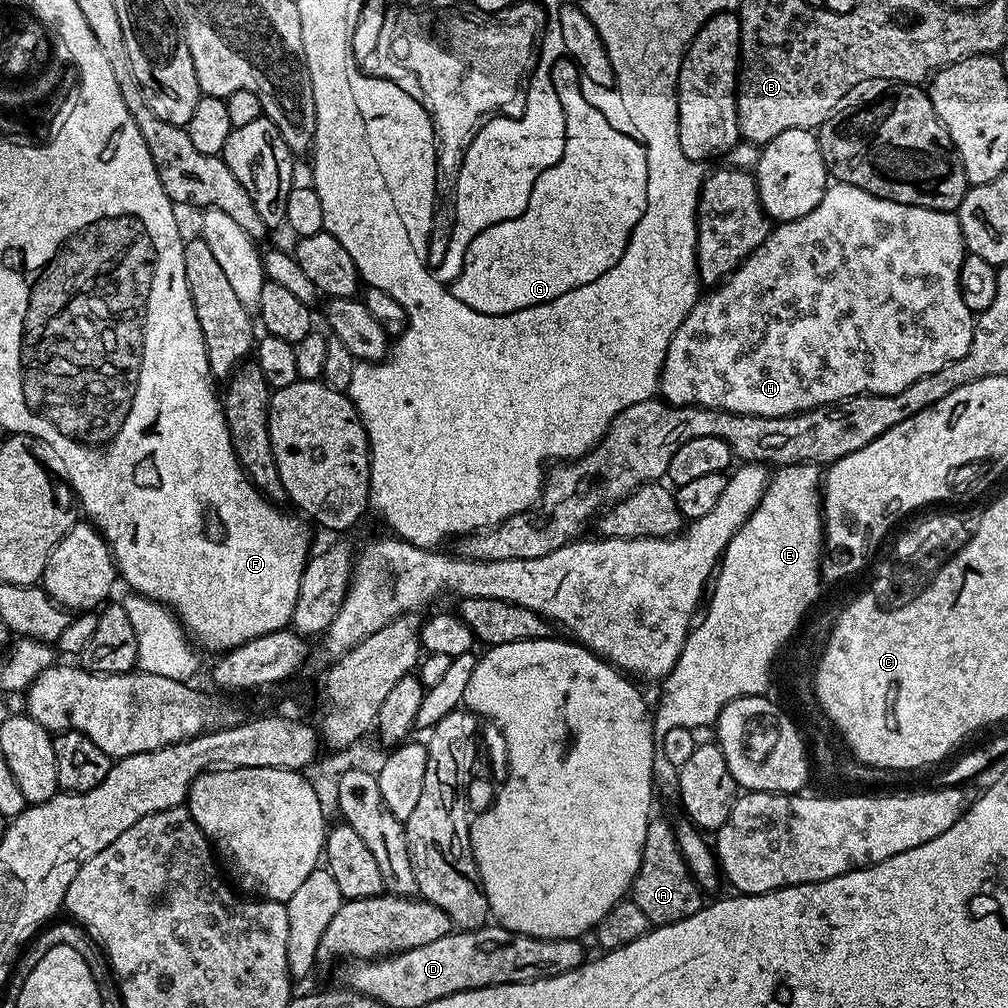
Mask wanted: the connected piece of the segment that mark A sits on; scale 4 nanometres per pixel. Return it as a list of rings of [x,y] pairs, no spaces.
[[[649,819],[646,826],[646,842],[642,846],[642,862],[632,880],[630,899],[646,914],[649,925],[673,924],[690,918],[702,907],[702,889],[690,874],[678,850],[678,838],[673,821]]]

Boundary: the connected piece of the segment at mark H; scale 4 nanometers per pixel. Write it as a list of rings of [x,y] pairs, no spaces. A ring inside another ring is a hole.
[[[829,183],[822,194],[822,202],[818,202],[810,214],[802,214],[802,218],[797,220],[777,223],[762,244],[725,280],[709,287],[696,301],[690,314],[686,314],[682,326],[678,326],[670,338],[664,368],[660,371],[659,395],[669,404],[678,406],[720,408],[723,412],[755,416],[792,416],[795,412],[808,412],[812,408],[824,408],[827,404],[839,404],[851,396],[898,394],[898,390],[906,390],[910,382],[918,382],[918,378],[926,378],[926,374],[934,374],[934,370],[942,370],[942,366],[958,362],[958,358],[970,350],[974,313],[966,306],[966,302],[962,302],[962,290],[958,286],[958,274],[965,255],[960,217],[956,212],[899,204],[878,198],[866,190],[858,190],[858,186]]]

